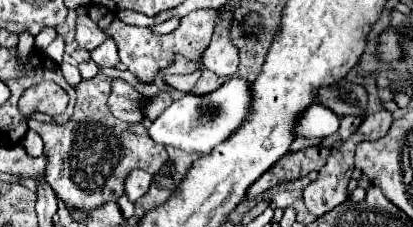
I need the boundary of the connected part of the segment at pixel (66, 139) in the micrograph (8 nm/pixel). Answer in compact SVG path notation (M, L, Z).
M98 73L96 79L82 81L76 87L78 101L76 101L76 113L66 125L54 125L54 123L40 123L34 119L34 125L40 125L36 131L44 141L44 155L48 155L48 171L46 181L56 191L56 195L66 203L66 207L78 207L78 211L92 211L92 207L102 207L102 203L116 203L124 195L124 179L134 169L144 169L154 175L166 161L168 153L166 147L154 143L148 135L148 129L142 123L124 123L116 119L106 101L110 95L110 79L104 73Z

